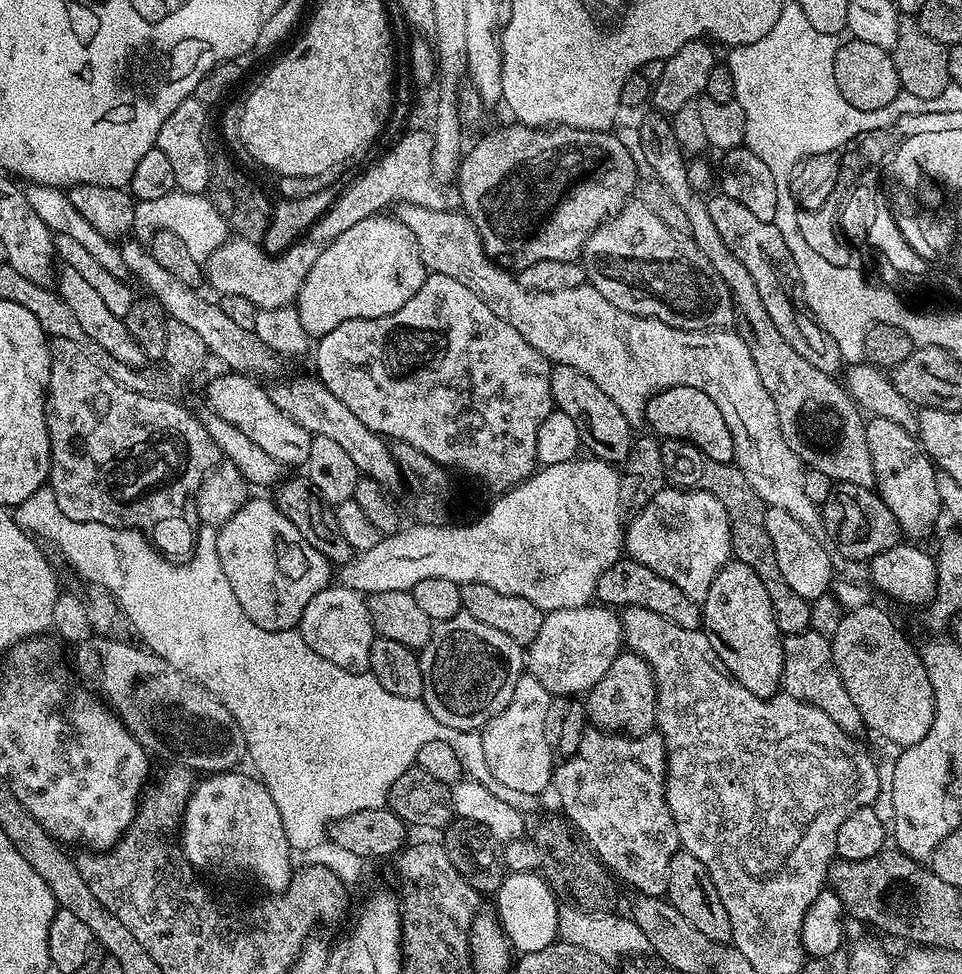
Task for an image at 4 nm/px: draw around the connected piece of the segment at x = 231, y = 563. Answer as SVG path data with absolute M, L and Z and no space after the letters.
M249 499L248 503L219 528L216 534L218 546L218 562L222 562L222 574L226 574L226 582L230 582L230 590L234 590L234 598L238 598L238 606L262 630L286 632L295 629L302 618L302 610L323 588L329 587L334 576L333 565L313 544L300 533L298 526L276 509L271 499Z

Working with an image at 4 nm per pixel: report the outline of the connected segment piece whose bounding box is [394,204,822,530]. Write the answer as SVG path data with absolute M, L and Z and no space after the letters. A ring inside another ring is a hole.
M401 204L395 209L395 219L407 226L410 234L418 242L420 257L425 269L429 273L446 274L446 278L454 278L462 282L502 322L514 326L534 350L538 350L552 364L565 364L574 366L574 370L582 370L622 414L634 426L644 420L644 411L648 399L655 392L661 392L674 386L694 386L694 390L702 390L718 410L722 410L722 418L726 418L726 426L730 426L732 437L736 443L735 465L744 471L746 482L754 486L758 498L762 498L764 505L778 510L790 510L802 526L813 530L819 529L822 524L822 512L817 504L810 502L802 491L802 478L806 466L790 450L786 438L782 438L782 430L778 422L778 410L774 410L774 398L766 394L766 386L762 386L762 378L758 378L758 370L754 367L754 358L750 358L750 350L746 350L746 342L742 342L739 332L735 330L717 330L715 332L691 332L678 330L674 326L666 326L666 322L651 320L645 316L632 316L626 310L618 310L598 290L587 282L581 282L577 288L560 288L557 292L527 292L509 269L501 268L484 253L482 242L478 238L478 230L469 222L463 211L443 212L442 210L426 210L422 206Z

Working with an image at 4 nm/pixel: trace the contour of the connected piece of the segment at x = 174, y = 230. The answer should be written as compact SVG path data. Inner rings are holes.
M179 190L165 194L163 198L153 198L150 202L139 201L134 210L132 227L135 235L144 242L151 239L154 230L170 230L170 234L178 234L186 250L190 250L192 257L201 262L207 261L208 256L214 254L214 250L218 250L218 246L222 246L230 236L227 222L207 195Z

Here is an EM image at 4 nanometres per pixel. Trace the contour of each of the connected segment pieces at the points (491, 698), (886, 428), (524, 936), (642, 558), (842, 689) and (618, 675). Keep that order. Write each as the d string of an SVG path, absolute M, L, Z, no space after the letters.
M463 610L454 618L439 621L433 627L430 642L419 649L418 655L422 666L424 705L445 730L453 728L459 732L475 732L483 729L490 718L497 716L508 705L518 678L526 672L526 652L521 645L506 638L506 634L501 634L499 630L478 622L478 618L470 618L470 614Z
M871 417L864 429L866 446L870 446L870 462L876 475L875 489L886 506L890 506L894 518L898 518L901 533L908 538L930 535L936 519L942 516L936 465L924 453L919 439L896 422L890 422L890 418Z
M513 872L505 875L502 886L494 894L494 900L494 912L499 925L503 929L507 943L517 953L537 952L557 943L560 926L558 897L544 881L543 875L535 872Z
M649 504L639 509L635 513L636 517L633 520L631 517L630 523L627 525L627 555L633 560L642 562L642 566L650 566L650 570L654 570L654 574L674 582L674 586L678 586L678 590L682 590L682 594L686 594L686 598L703 602L710 590L710 582L714 582L718 572L729 560L733 559L730 522L728 520L660 520L658 510L656 512L647 510L650 510Z
M811 630L793 636L784 636L784 679L782 688L785 693L799 700L806 701L807 704L818 706L822 714L827 714L832 721L838 722L842 730L849 734L860 734L865 731L862 714L858 714L858 706L854 706L854 701L850 699L850 694L846 694L846 686L838 674L838 670L832 661L832 642L827 636Z
M624 650L601 680L586 693L586 720L601 732L644 736L656 728L656 679L637 652Z

